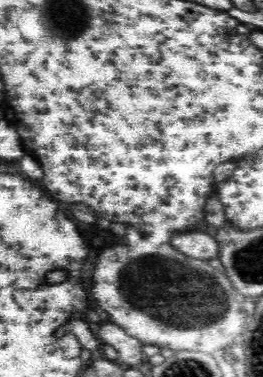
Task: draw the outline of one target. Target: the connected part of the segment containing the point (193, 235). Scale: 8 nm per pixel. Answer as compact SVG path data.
M192 229L182 232L173 236L170 244L181 253L200 260L208 261L218 257L218 241L206 231Z

